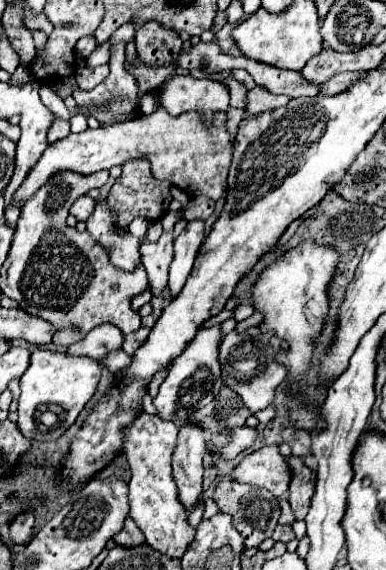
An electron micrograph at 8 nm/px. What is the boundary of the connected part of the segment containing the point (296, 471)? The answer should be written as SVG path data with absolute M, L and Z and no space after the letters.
M290 455L286 459L290 471L292 471L292 481L290 481L290 489L288 489L288 501L290 507L294 511L296 519L304 519L306 517L306 509L310 507L310 497L314 495L314 473L302 463L300 457Z

